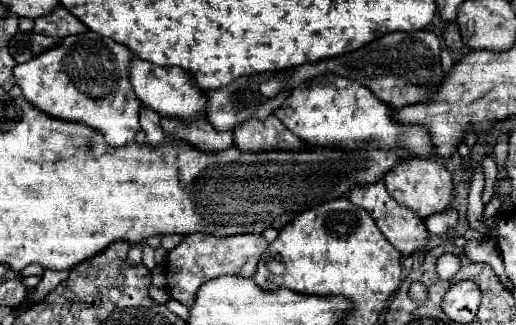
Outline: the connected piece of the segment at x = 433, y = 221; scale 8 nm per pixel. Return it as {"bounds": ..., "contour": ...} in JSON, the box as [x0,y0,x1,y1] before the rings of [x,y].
{"bounds":[426,209,458,235],"contour":[[[446,209],[446,211],[442,211],[442,213],[436,213],[436,215],[430,215],[428,219],[426,219],[426,229],[430,231],[430,233],[434,233],[434,235],[442,235],[442,233],[446,233],[450,227],[454,227],[456,223],[458,223],[458,211],[456,209]]]}

